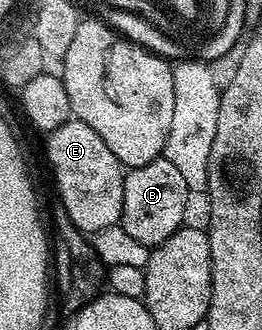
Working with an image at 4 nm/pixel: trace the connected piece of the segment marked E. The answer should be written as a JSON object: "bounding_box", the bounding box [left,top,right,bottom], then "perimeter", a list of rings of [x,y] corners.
{"bounding_box":[45,118,126,234],"perimeter":[[[75,118],[49,131],[45,138],[46,156],[62,202],[61,209],[69,216],[70,222],[85,234],[117,225],[122,218],[126,174],[108,144],[88,124]]]}

